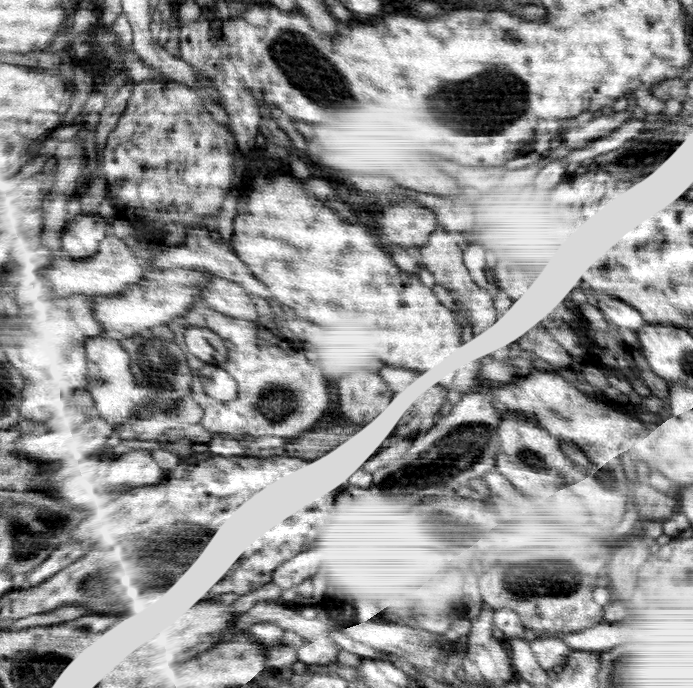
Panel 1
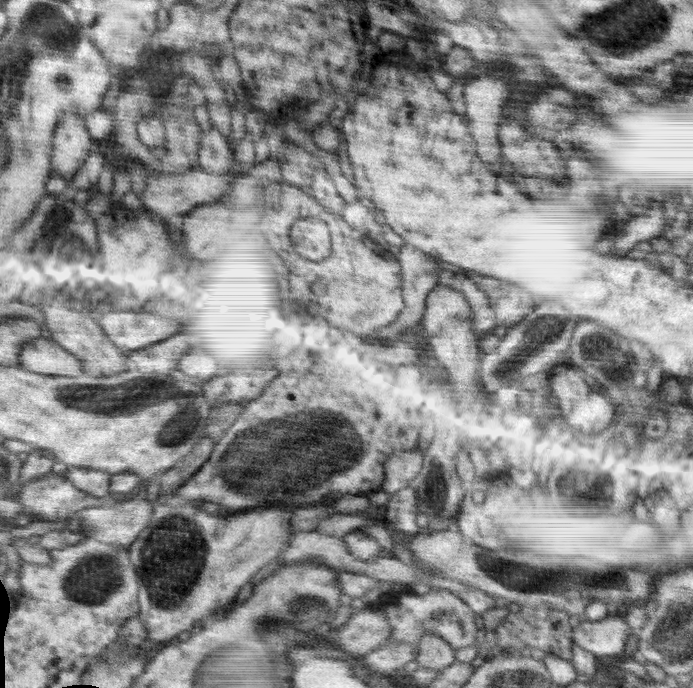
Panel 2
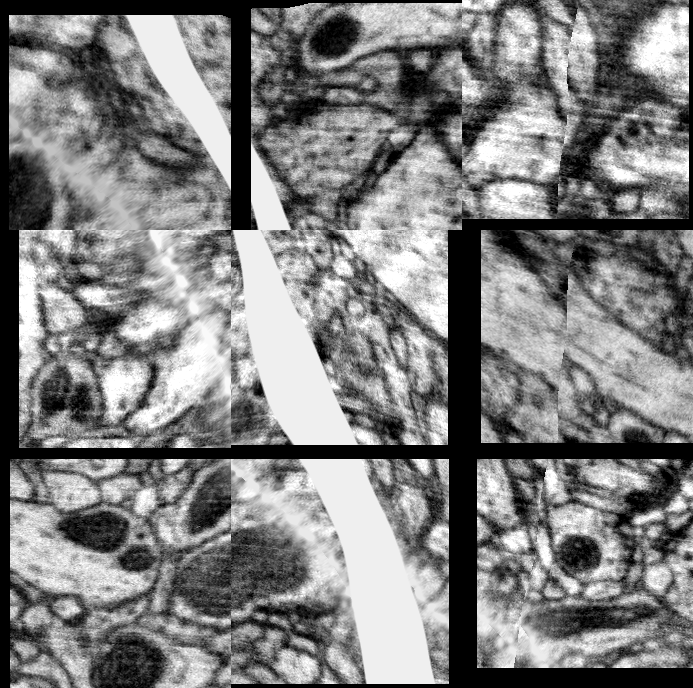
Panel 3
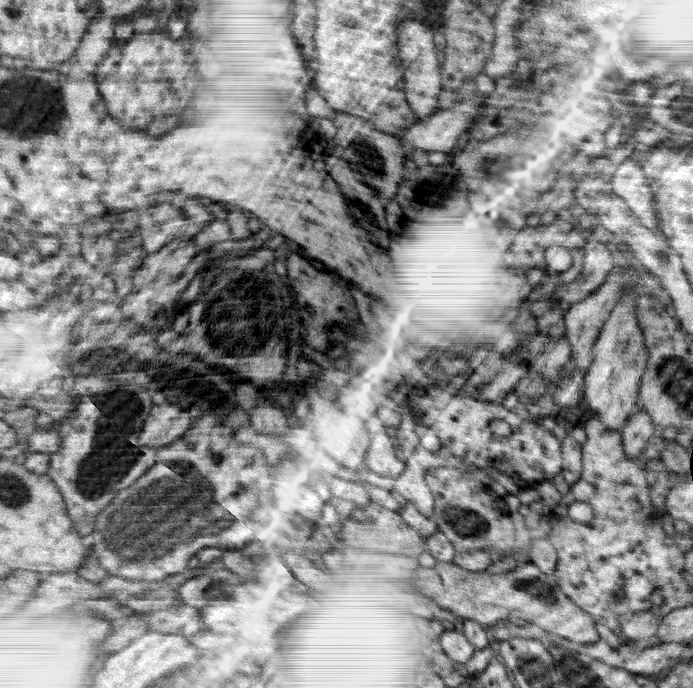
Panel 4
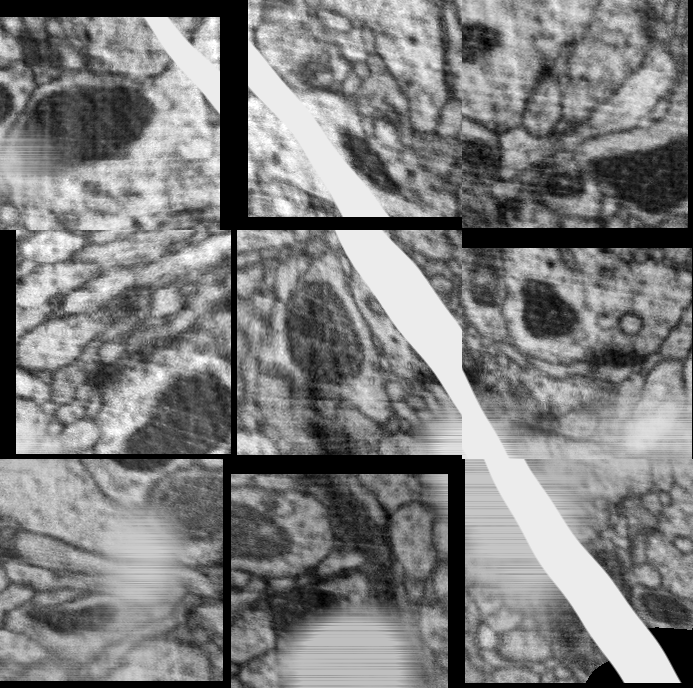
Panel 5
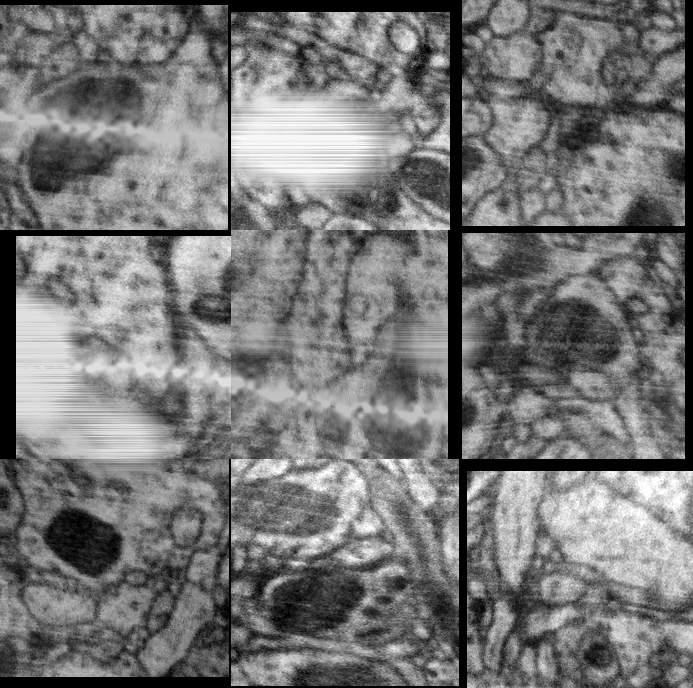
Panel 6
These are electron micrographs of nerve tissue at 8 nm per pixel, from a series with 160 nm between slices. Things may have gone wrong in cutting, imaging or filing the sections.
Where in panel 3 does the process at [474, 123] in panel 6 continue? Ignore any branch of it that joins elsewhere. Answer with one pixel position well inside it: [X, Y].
[125, 386]

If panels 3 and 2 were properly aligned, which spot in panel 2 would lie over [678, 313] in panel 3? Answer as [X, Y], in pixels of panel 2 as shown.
[641, 234]

